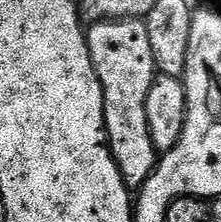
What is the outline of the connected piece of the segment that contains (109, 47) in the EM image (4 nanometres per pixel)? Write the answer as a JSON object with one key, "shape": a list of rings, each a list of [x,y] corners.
{"shape":[[[136,18],[96,22],[86,30],[86,43],[100,80],[100,88],[104,92],[106,140],[127,190],[137,192],[142,189],[148,176],[152,176],[160,157],[148,132],[146,111],[148,92],[152,92],[156,77],[148,28],[145,21]]]}

